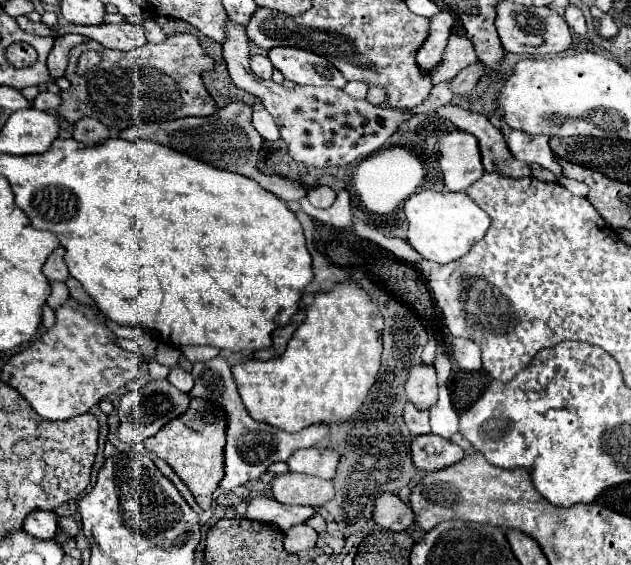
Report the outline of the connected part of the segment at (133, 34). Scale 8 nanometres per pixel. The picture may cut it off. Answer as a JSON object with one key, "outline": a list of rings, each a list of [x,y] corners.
{"outline":[[[122,22],[122,24],[100,24],[100,26],[74,26],[74,24],[56,24],[56,38],[64,34],[82,34],[86,38],[94,38],[104,48],[114,50],[134,50],[146,44],[144,30],[138,24]]]}

